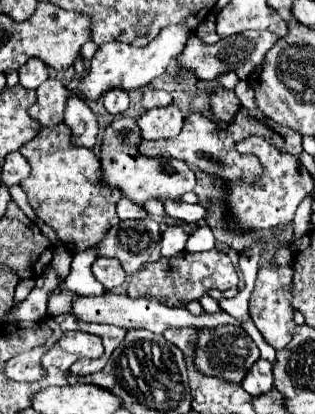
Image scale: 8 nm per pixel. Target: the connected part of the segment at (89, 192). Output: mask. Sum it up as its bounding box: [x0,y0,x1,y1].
[20,123,122,253]

